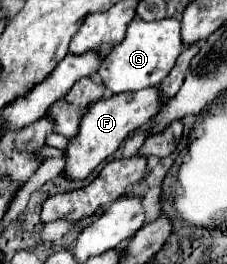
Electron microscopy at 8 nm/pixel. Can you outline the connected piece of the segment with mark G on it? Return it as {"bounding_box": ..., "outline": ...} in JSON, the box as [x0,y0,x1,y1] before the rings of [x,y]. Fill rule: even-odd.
{"bounding_box":[99,17,183,95],"outline":[[[135,17],[127,25],[127,35],[121,45],[117,45],[107,59],[103,59],[99,67],[99,77],[103,87],[117,95],[125,91],[139,91],[145,87],[159,85],[167,73],[173,69],[179,53],[183,51],[181,41],[181,19],[159,19],[159,21],[143,21]]]}

